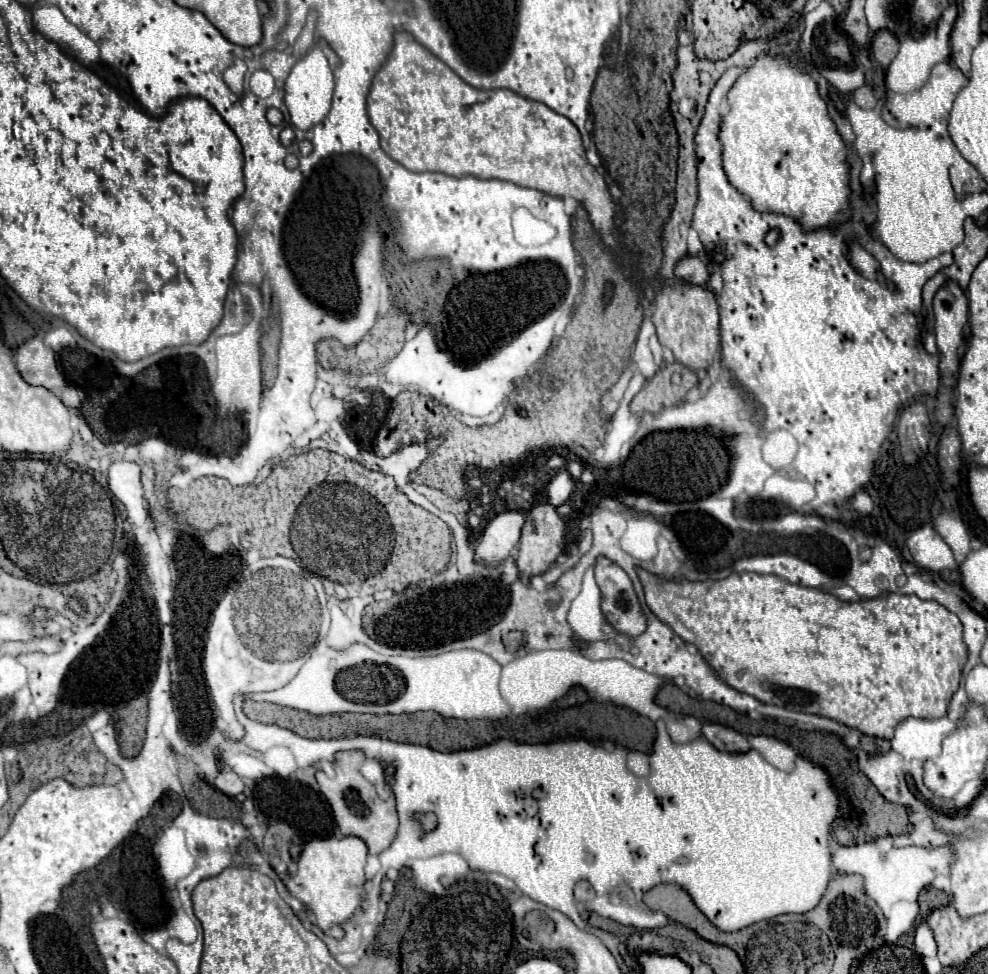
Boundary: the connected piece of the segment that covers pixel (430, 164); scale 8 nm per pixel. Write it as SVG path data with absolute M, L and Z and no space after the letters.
M406 32L396 34L394 48L372 80L368 94L368 118L380 134L380 146L396 162L414 172L442 172L448 176L474 176L480 180L506 180L518 186L536 188L558 198L576 198L584 204L594 228L604 236L604 244L612 244L612 228L616 228L616 200L608 192L604 174L590 166L582 148L578 128L546 104L524 98L512 90L480 90L466 84L442 60L416 44Z

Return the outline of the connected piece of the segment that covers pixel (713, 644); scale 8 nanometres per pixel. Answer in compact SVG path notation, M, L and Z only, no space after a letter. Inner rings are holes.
M638 568L638 576L644 586L646 604L654 612L654 616L658 620L662 620L664 624L668 624L684 642L694 644L698 648L698 652L702 654L702 658L706 660L706 664L714 670L714 674L724 684L728 684L730 688L734 688L742 694L750 694L764 704L778 704L778 706L788 706L790 710L818 714L818 716L836 720L840 724L846 724L850 728L856 728L866 736L890 740L894 736L894 728L908 716L942 718L948 710L948 704L950 704L954 692L960 686L960 674L962 674L962 668L968 660L968 650L962 640L962 622L958 620L956 614L952 614L950 610L946 610L942 604L938 604L934 600L920 600L918 596L904 596L904 594L884 594L882 598L874 598L874 600L866 600L866 602L842 602L824 590L804 588L804 586L788 584L786 580L780 580L778 576L770 576L770 574L762 576L762 574L752 574L752 572L732 574L724 580L718 580L718 582L712 582L712 580L706 580L706 582L666 582L666 580L660 580L640 568Z

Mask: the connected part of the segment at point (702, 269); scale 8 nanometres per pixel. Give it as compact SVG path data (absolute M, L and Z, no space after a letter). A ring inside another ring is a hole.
M702 254L702 256L684 256L676 270L674 276L688 282L688 284L696 284L696 286L704 286L710 278L710 270L708 270L708 262L712 260L712 254Z

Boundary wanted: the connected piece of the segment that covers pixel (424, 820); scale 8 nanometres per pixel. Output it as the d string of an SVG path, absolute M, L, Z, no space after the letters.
M426 812L426 814L414 814L414 818L418 820L418 824L422 826L424 832L430 832L430 830L434 830L434 828L438 826L438 818L436 818L436 814L432 814L432 812Z

